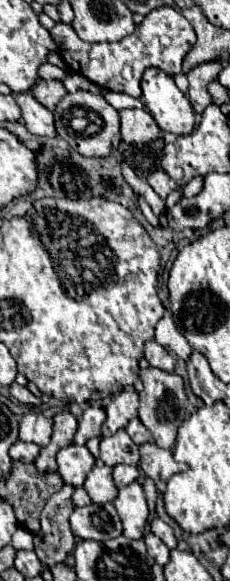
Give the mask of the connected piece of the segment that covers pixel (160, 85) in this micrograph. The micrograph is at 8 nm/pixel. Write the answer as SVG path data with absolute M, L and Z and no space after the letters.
M147 68L141 78L141 100L163 132L187 136L195 130L195 112L189 98L175 86L173 78L157 68Z

